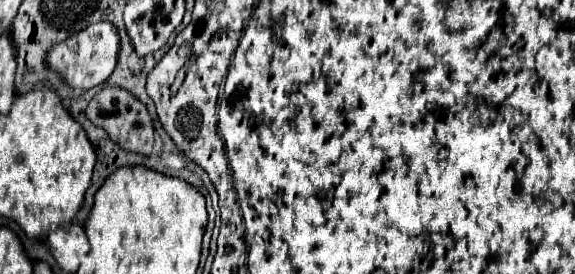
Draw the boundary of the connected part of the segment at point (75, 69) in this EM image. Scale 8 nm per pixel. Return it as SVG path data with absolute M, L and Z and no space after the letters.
M102 20L96 24L86 26L84 30L70 34L66 40L56 42L50 46L46 54L46 66L54 72L58 72L64 82L74 90L90 90L98 84L102 84L114 70L118 40L116 34L110 32L110 22Z

